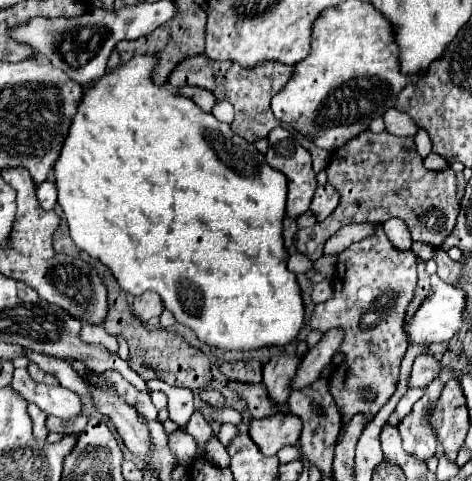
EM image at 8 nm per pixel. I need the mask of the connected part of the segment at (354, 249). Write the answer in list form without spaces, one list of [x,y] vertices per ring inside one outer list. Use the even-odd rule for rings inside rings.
[[[377,224],[375,226],[375,234],[371,238],[365,238],[361,242],[355,242],[351,244],[347,250],[343,250],[339,254],[339,260],[337,260],[337,270],[335,270],[335,292],[337,292],[337,298],[345,298],[347,300],[347,308],[339,314],[329,314],[329,312],[319,312],[319,306],[323,308],[323,304],[317,304],[315,310],[313,310],[313,316],[311,316],[311,328],[313,330],[319,330],[323,334],[327,334],[331,328],[339,328],[345,332],[343,336],[343,342],[339,346],[339,352],[345,356],[343,362],[339,364],[339,370],[329,378],[329,392],[341,412],[341,434],[337,438],[337,442],[343,438],[343,430],[345,426],[349,424],[349,420],[361,412],[365,416],[368,422],[372,421],[377,412],[389,402],[389,398],[393,396],[395,388],[397,388],[397,380],[399,380],[399,366],[401,366],[401,360],[405,356],[405,350],[407,350],[407,338],[405,338],[405,332],[403,332],[403,322],[405,322],[405,310],[413,298],[413,292],[415,292],[415,284],[417,284],[417,258],[413,252],[401,252],[401,250],[395,250],[389,242],[389,238],[385,236],[383,232],[383,226]],[[361,286],[371,286],[373,288],[373,294],[375,294],[375,300],[371,304],[359,304],[357,302],[357,290]],[[363,388],[371,388],[375,390],[377,394],[377,408],[373,408],[373,404],[367,404],[363,402]]]

